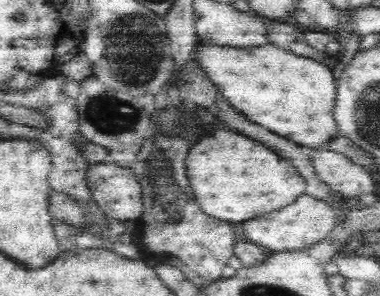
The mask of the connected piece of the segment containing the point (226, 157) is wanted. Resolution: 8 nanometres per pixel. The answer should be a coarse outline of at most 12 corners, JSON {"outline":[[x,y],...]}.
{"outline":[[224,128],[192,142],[200,211],[236,227],[292,204],[305,177]]}

